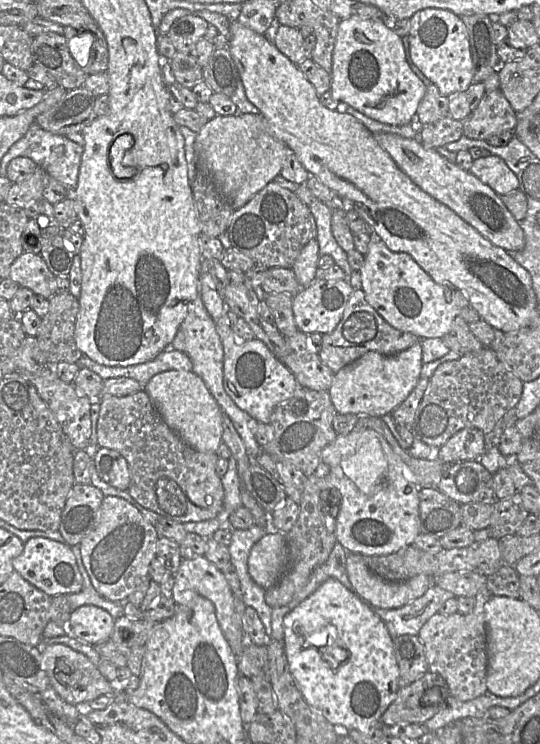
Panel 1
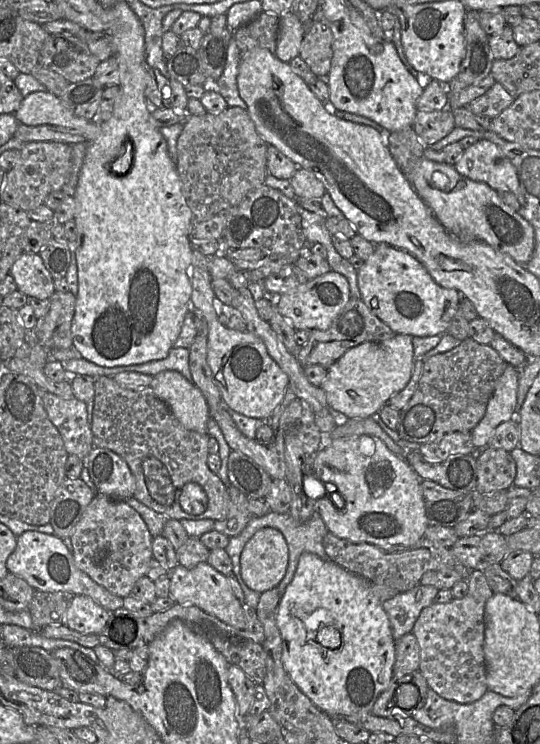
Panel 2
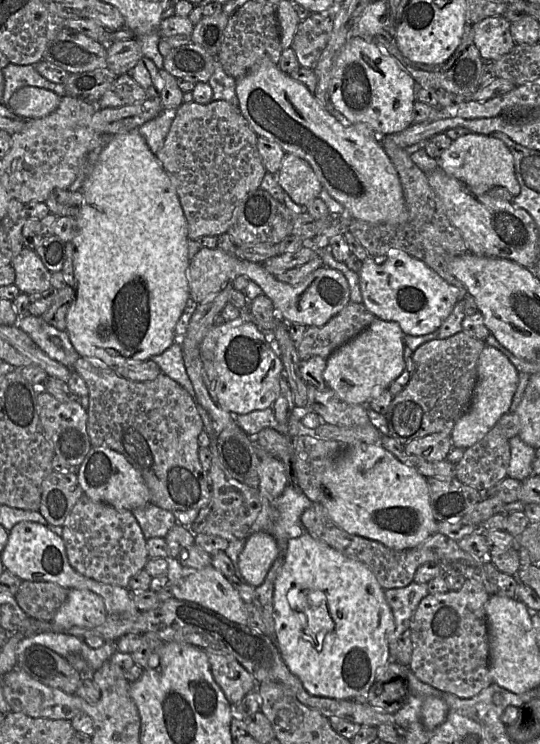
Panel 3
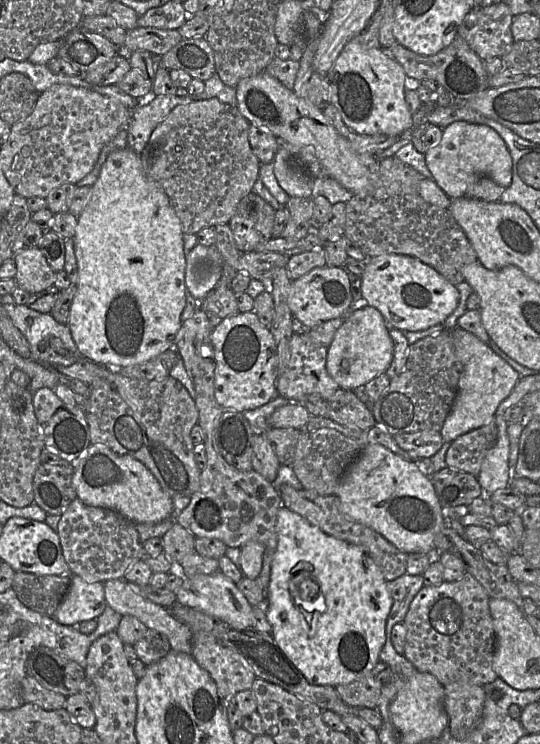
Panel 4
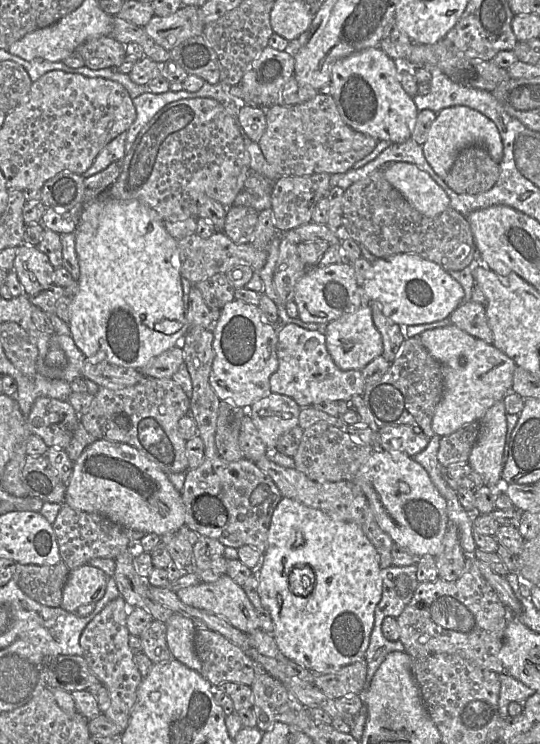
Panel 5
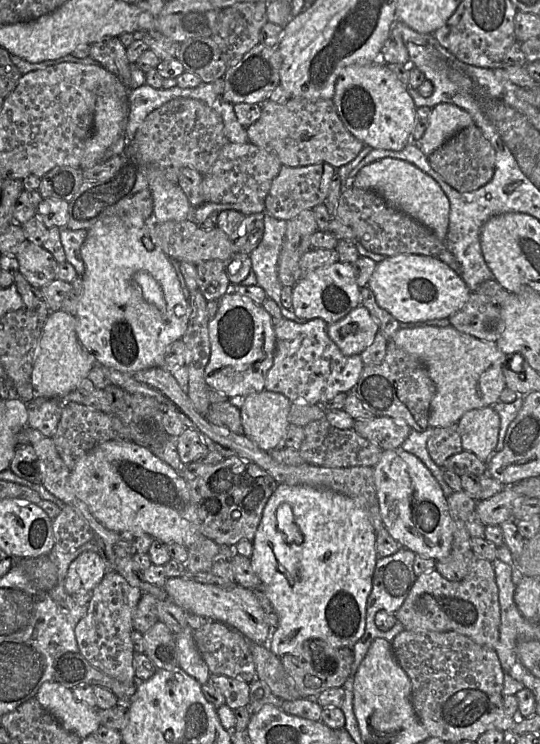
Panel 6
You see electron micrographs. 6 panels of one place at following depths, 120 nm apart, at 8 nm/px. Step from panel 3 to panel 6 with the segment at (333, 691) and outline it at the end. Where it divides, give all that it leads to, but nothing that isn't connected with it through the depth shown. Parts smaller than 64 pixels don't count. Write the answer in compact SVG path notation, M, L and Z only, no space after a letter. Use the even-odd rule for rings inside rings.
M278 484L264 507L260 524L253 539L253 546L253 553L250 558L252 568L260 578L261 583L265 586L267 595L279 617L278 626L268 642L270 651L278 657L281 657L285 654L292 653L305 641L312 640L324 641L333 648L353 648L365 632L367 599L372 590L373 573L377 559L379 558L376 553L376 533L366 512L359 507L352 498L344 494L305 485L291 486ZM293 518L295 518L295 522L302 533L302 543L293 542L294 536L291 534L291 521Z

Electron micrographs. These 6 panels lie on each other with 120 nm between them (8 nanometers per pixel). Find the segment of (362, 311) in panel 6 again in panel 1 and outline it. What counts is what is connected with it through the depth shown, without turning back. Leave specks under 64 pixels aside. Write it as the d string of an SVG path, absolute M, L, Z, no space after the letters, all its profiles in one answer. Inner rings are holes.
M420 343L394 355L368 351L334 374L328 390L331 401L339 414L367 414L374 417L392 414L417 385L422 365Z

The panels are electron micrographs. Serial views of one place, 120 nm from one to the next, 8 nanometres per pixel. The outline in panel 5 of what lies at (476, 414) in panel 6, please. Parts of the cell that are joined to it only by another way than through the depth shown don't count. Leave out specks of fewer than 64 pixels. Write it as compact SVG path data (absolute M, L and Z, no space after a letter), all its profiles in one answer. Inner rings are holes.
M503 399L487 410L479 425L479 436L468 462L482 477L484 485L494 487L502 479L505 463L507 424Z

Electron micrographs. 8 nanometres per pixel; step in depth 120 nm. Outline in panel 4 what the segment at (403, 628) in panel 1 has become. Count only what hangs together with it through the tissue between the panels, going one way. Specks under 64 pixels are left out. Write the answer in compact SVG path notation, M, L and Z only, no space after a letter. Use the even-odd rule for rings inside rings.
M404 574L390 582L386 581L386 586L392 597L392 606L386 623L385 644L379 654L381 662L383 662L386 645L392 645L389 640L393 626L404 621L410 603L424 587L423 577L422 575Z

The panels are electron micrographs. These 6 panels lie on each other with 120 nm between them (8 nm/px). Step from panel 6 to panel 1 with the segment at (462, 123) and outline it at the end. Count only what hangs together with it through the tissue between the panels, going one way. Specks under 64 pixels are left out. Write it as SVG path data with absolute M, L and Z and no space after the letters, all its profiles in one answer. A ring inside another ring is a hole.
M492 154L474 160L469 172L488 185L498 196L519 188L517 176L500 157Z

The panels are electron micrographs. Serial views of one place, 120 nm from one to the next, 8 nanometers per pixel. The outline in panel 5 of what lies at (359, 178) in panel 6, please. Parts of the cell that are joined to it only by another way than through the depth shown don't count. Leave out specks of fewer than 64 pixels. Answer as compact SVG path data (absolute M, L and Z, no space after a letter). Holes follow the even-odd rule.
M393 162L383 172L386 180L421 214L435 217L450 206L443 188L415 164Z

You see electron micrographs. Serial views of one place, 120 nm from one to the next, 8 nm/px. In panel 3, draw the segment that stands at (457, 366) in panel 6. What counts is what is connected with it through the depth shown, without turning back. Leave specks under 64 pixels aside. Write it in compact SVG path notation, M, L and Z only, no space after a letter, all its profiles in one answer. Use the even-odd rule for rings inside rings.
M487 345L482 350L477 365L477 381L468 411L455 423L450 434L453 447L469 448L498 423L502 415L509 412L517 389L519 375L510 360L496 348Z

